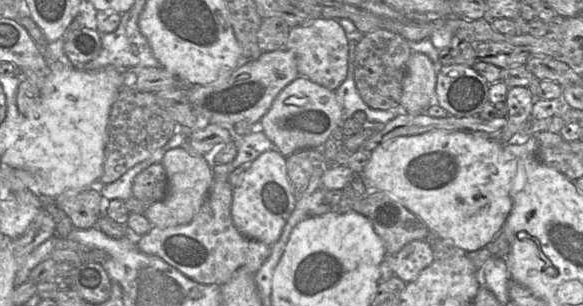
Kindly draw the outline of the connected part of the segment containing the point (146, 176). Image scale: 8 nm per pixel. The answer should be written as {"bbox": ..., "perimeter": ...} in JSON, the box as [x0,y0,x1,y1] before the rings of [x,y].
{"bbox":[133,162,168,204],"perimeter":[[[162,162],[152,164],[133,180],[133,196],[146,204],[162,200],[168,190],[168,177]]]}

